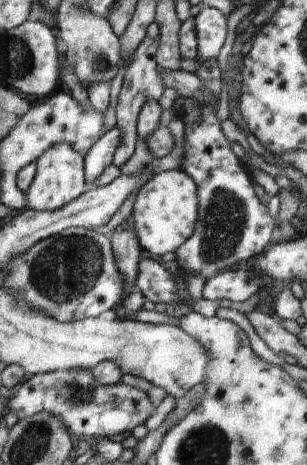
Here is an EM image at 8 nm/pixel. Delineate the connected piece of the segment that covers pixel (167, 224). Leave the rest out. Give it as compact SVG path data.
M180 168L155 174L137 193L132 218L141 247L153 257L179 249L191 235L197 221L197 185Z

